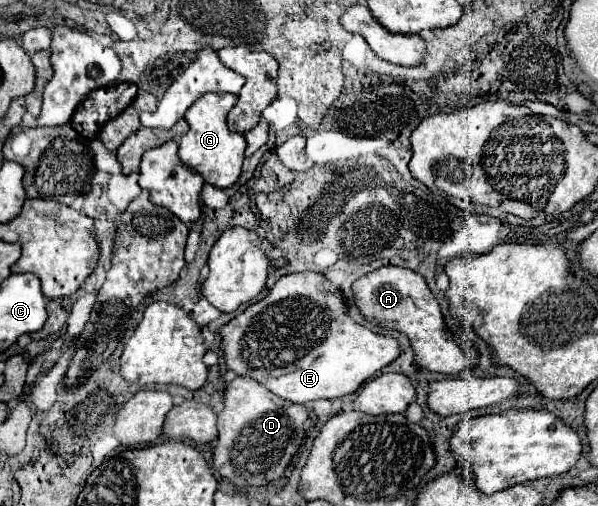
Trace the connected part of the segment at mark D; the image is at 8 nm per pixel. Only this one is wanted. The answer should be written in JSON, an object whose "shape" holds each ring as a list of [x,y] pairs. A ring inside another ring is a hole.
{"shape":[[[237,377],[233,379],[223,395],[225,409],[219,413],[217,419],[217,445],[213,449],[213,465],[219,471],[221,477],[229,479],[235,487],[259,487],[267,485],[273,479],[279,479],[289,465],[291,457],[297,453],[299,445],[305,439],[305,423],[309,419],[309,411],[305,405],[297,405],[291,401],[283,401],[281,397],[273,395],[269,389],[265,389],[261,383],[257,383],[253,377]]]}

